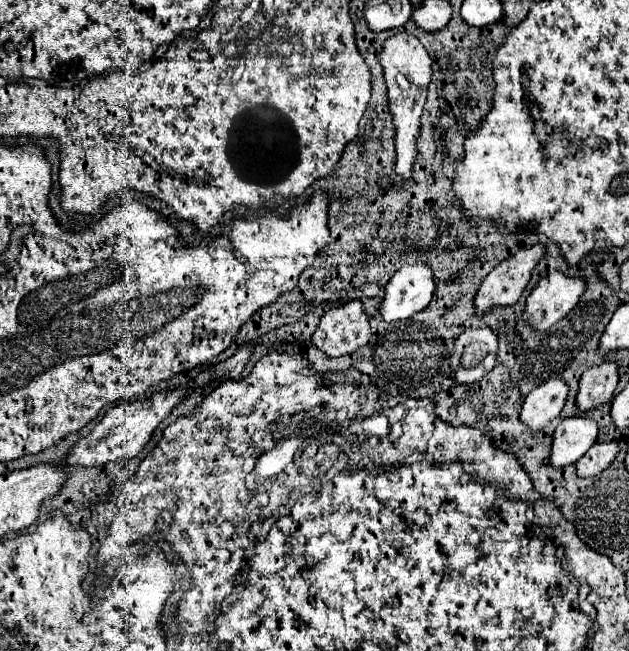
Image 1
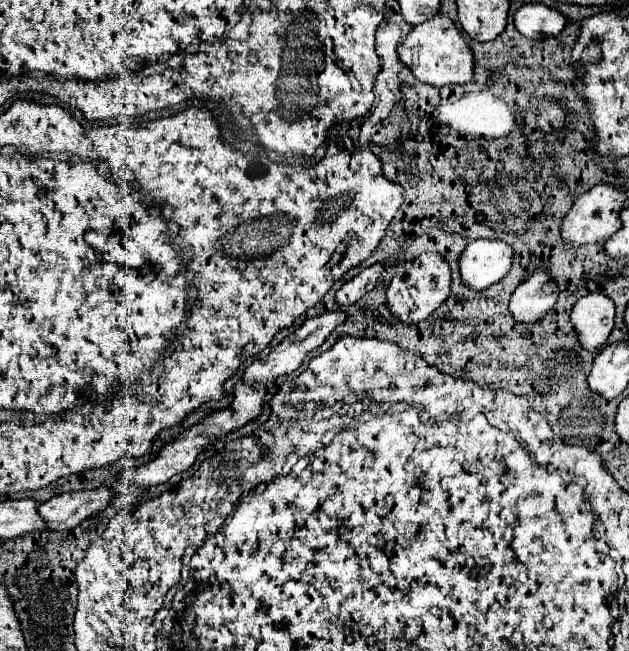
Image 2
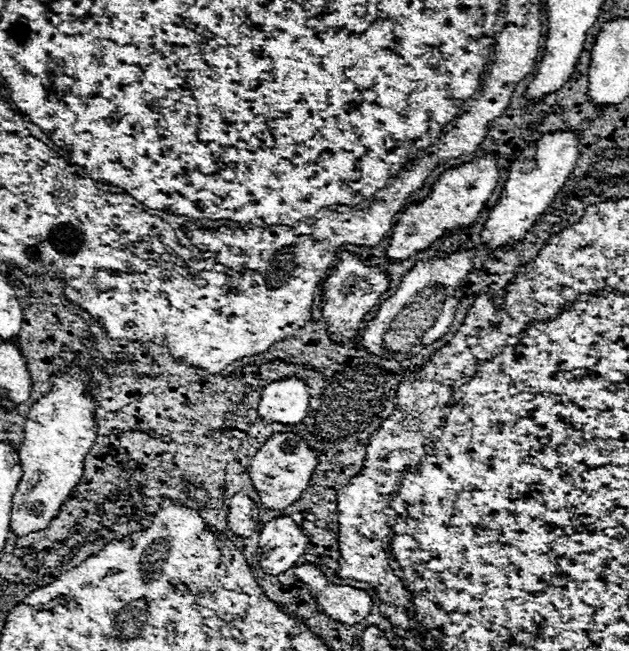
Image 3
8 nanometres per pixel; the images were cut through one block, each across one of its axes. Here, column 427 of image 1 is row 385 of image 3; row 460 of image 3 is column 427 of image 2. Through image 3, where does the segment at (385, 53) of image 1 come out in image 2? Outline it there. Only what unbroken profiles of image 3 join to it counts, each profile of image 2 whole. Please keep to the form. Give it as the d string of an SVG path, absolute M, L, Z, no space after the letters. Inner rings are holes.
M436 16L424 24L414 26L404 42L398 46L400 60L412 70L412 74L432 86L446 86L446 84L466 84L474 76L474 54L466 40L462 38L460 30L454 26L450 18Z

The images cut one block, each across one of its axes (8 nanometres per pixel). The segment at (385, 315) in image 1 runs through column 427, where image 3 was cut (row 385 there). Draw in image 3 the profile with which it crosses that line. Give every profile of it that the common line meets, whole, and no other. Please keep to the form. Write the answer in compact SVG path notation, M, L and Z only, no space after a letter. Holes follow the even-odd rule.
M292 376L278 382L270 382L262 390L258 414L270 422L298 424L306 418L310 406L310 394L304 380Z

